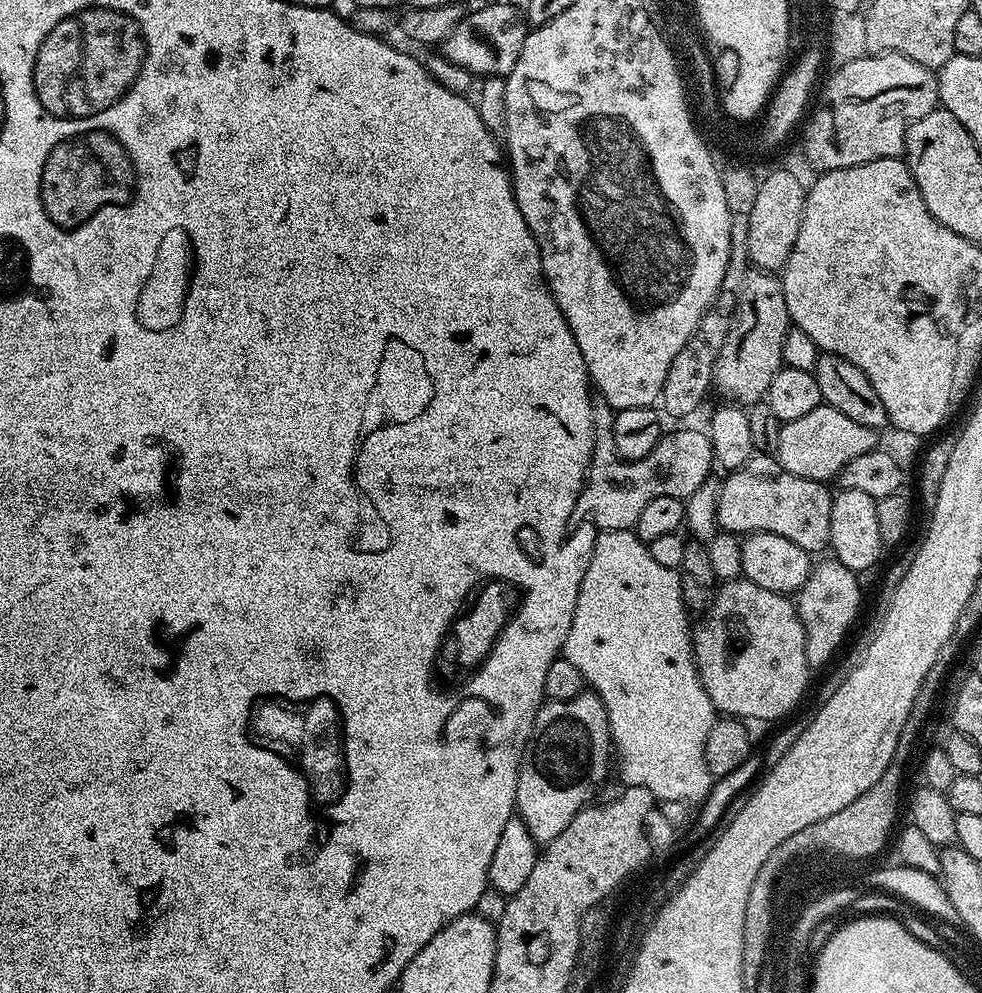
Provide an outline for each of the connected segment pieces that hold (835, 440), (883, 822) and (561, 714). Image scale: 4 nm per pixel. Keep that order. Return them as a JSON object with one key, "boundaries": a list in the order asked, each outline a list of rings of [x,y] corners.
{"boundaries":[[[[821,402],[814,410],[810,410],[810,414],[781,423],[778,450],[774,455],[782,467],[790,470],[790,474],[798,474],[798,478],[832,482],[839,477],[846,462],[878,446],[876,436],[877,429],[862,426]]],[[[893,762],[893,764],[890,765],[890,767],[886,769],[885,772],[882,774],[882,778],[878,778],[878,782],[874,782],[874,786],[870,790],[866,790],[866,794],[862,794],[854,802],[850,802],[850,806],[846,806],[848,812],[846,812],[845,810],[838,810],[838,812],[840,813],[840,816],[837,816],[837,814],[834,814],[830,818],[826,818],[826,820],[828,821],[828,824],[826,824],[823,820],[818,821],[819,827],[816,828],[812,834],[814,843],[830,846],[831,849],[840,850],[844,858],[850,858],[850,856],[853,856],[854,859],[860,860],[863,858],[863,856],[878,855],[879,852],[883,850],[884,843],[887,842],[888,835],[890,835],[892,832],[892,827],[894,827],[896,824],[896,807],[898,807],[900,804],[900,779],[902,779],[903,776],[904,776],[904,772],[902,769],[899,768],[899,763]]],[[[582,690],[569,700],[549,699],[540,705],[534,718],[532,737],[528,739],[520,763],[515,810],[515,815],[520,817],[526,830],[530,830],[530,838],[534,838],[537,845],[554,842],[554,838],[558,838],[558,834],[562,834],[562,830],[566,830],[566,826],[570,826],[573,818],[593,799],[591,796],[608,772],[608,752],[610,756],[608,709],[595,692]]]]}

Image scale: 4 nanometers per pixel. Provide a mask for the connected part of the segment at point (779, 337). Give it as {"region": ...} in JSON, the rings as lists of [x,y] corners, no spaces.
{"region":[[[750,270],[740,287],[730,335],[722,346],[722,354],[718,354],[716,359],[715,391],[720,391],[724,398],[740,406],[761,403],[767,397],[770,382],[774,382],[774,374],[778,374],[784,364],[784,343],[789,327],[783,279],[779,275],[763,270]]]}

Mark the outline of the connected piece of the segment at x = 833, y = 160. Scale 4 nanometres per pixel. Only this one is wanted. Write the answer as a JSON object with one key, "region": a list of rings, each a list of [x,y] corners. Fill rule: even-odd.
{"region":[[[885,52],[883,54],[865,54],[860,56],[852,62],[847,62],[842,66],[838,74],[829,75],[827,77],[828,85],[824,88],[824,93],[820,96],[820,105],[811,109],[810,115],[807,117],[806,125],[808,129],[804,132],[804,147],[802,152],[807,156],[810,164],[816,170],[823,170],[829,172],[835,168],[849,168],[850,166],[858,166],[859,164],[865,164],[866,162],[874,162],[875,160],[881,160],[882,158],[890,158],[895,156],[897,158],[905,155],[904,139],[908,133],[908,128],[914,122],[918,122],[918,118],[922,118],[926,114],[933,112],[938,107],[938,101],[940,95],[938,94],[938,86],[936,85],[936,76],[933,69],[922,66],[918,62],[914,62],[910,58],[905,56],[899,56],[896,52]]]}

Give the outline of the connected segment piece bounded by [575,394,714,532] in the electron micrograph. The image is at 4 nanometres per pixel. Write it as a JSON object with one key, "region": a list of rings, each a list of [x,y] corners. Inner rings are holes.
{"region":[[[593,395],[594,450],[590,458],[588,476],[584,479],[584,489],[576,503],[575,515],[583,523],[593,528],[610,530],[635,529],[638,517],[653,498],[678,498],[687,501],[708,480],[714,469],[712,459],[712,440],[707,431],[696,428],[680,428],[677,432],[661,435],[646,462],[622,462],[614,446],[612,437],[612,418],[614,410],[606,398]]]}

